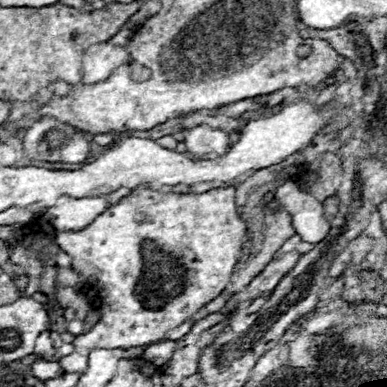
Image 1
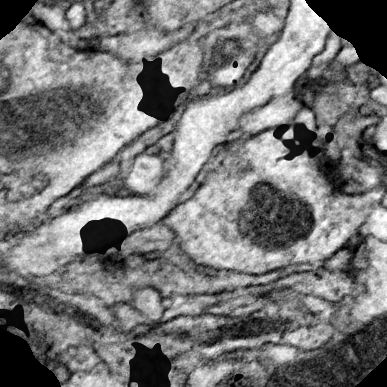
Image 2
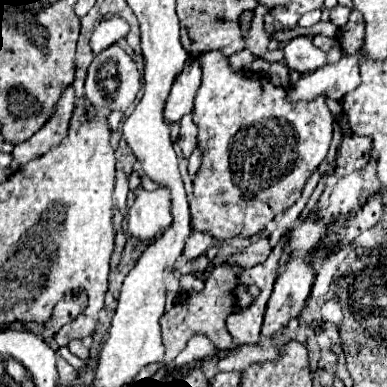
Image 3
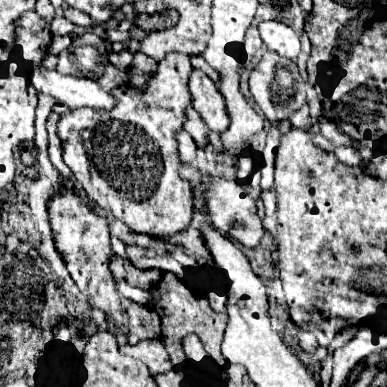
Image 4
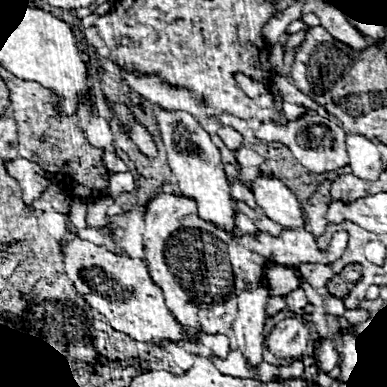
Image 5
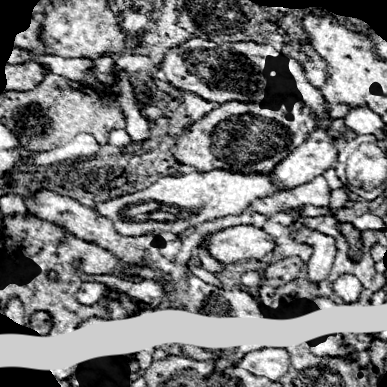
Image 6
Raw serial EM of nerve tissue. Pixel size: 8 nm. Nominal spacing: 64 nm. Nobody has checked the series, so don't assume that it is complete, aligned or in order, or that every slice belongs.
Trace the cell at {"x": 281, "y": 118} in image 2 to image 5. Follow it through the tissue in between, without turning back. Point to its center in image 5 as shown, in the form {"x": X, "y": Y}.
{"x": 279, "y": 204}

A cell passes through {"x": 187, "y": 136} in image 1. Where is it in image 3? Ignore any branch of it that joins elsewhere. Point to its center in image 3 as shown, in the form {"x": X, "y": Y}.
{"x": 150, "y": 213}

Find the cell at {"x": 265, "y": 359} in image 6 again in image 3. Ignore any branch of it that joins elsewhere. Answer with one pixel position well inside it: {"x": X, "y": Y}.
{"x": 108, "y": 33}

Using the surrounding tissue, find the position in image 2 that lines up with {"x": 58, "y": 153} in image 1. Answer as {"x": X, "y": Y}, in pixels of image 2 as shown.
{"x": 242, "y": 61}

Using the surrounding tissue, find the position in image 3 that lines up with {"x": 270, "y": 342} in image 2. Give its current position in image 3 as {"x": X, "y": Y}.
{"x": 354, "y": 238}

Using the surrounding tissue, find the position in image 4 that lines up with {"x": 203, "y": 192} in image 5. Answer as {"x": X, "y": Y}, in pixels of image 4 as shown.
{"x": 198, "y": 184}

